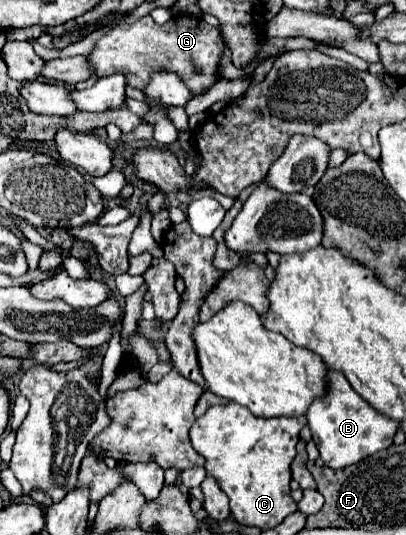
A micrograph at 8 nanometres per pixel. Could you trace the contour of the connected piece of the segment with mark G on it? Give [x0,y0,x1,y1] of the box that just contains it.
[87,16,223,94]

